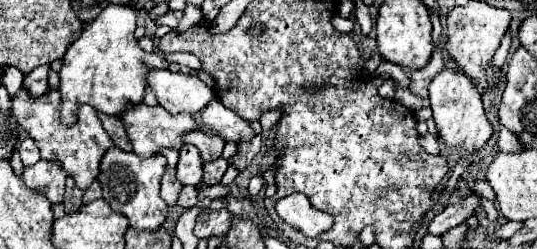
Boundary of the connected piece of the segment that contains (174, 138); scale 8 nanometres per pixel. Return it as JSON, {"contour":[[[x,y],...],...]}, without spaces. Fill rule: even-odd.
{"contour":[[[139,103],[139,105],[131,105],[131,109],[125,109],[123,111],[123,117],[119,117],[125,131],[127,131],[127,137],[131,141],[131,147],[133,151],[139,155],[139,157],[149,157],[153,153],[157,153],[161,147],[173,147],[173,149],[181,149],[183,141],[181,141],[181,135],[185,131],[191,131],[191,129],[199,129],[197,121],[193,119],[193,115],[189,113],[179,113],[179,115],[171,115],[167,113],[161,105],[155,105],[155,107],[149,107],[145,103]]]}

